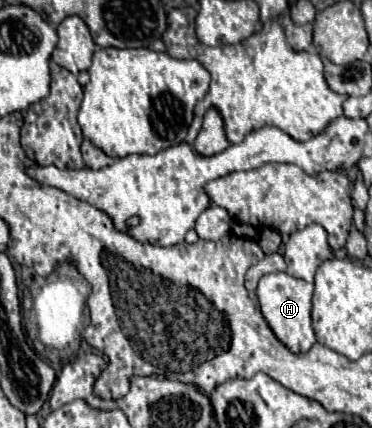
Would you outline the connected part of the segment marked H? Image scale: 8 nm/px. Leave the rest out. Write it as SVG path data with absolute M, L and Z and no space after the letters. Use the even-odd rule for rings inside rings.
M288 273L264 275L256 289L266 323L270 325L270 329L274 331L278 341L282 341L282 345L286 345L296 355L308 353L310 347L316 343L311 320L313 292L314 284L302 281L302 279L294 279Z

